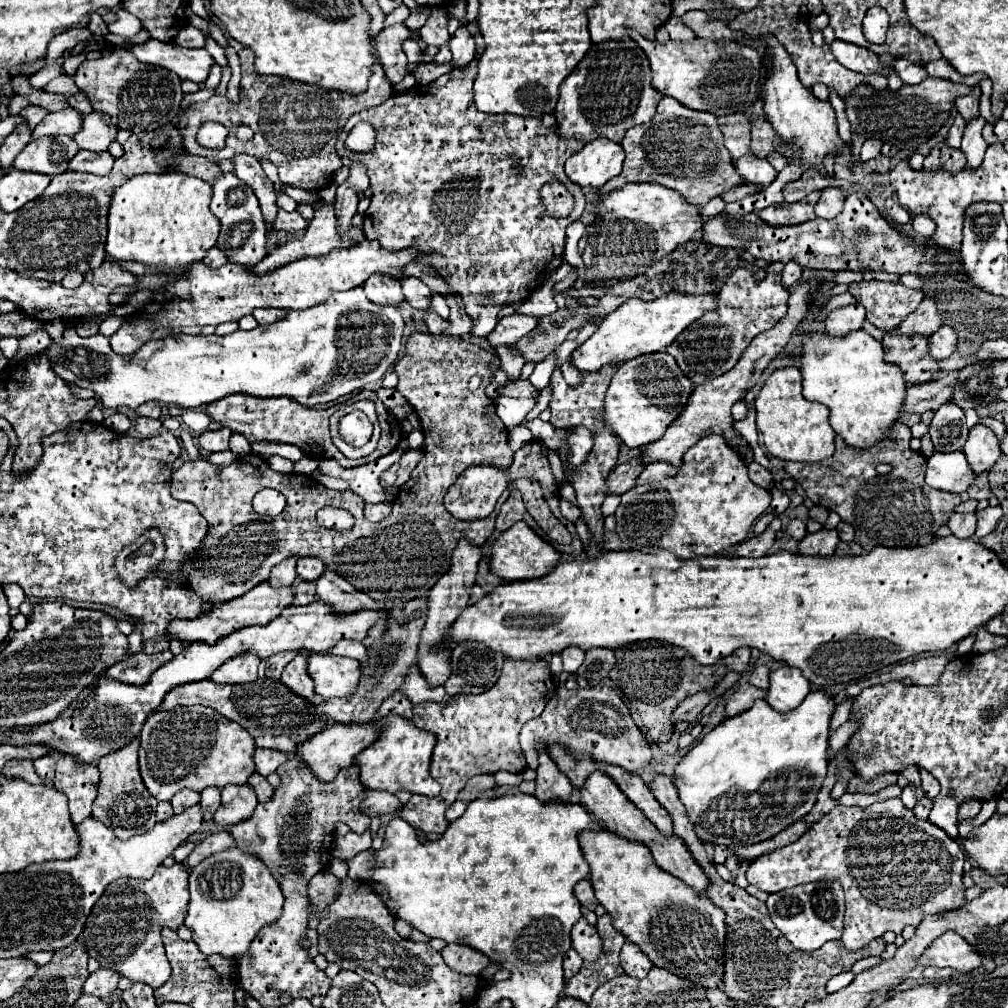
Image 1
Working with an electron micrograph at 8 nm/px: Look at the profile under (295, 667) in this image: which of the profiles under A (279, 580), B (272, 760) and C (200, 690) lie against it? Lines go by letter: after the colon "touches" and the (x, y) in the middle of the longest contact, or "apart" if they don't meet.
A: apart
B: apart
C: touches (295, 692)

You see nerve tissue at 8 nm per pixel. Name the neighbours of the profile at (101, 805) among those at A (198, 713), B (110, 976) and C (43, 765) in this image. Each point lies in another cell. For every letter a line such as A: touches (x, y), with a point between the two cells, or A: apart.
A: touches (140, 773)
B: apart
C: apart

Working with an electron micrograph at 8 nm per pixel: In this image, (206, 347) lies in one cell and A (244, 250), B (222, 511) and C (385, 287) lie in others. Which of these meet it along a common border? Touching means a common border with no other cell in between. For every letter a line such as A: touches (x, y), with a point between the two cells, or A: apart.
A: apart
B: touches (399, 354)
C: touches (375, 302)

